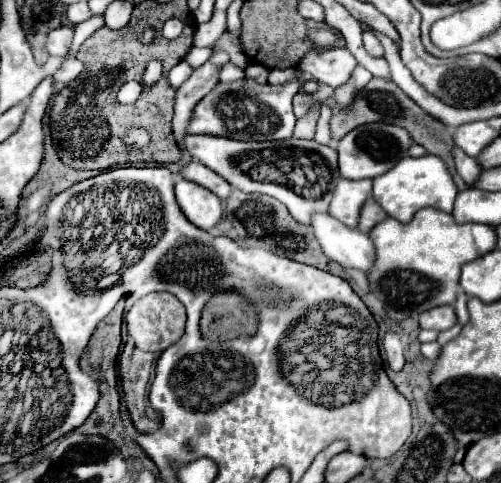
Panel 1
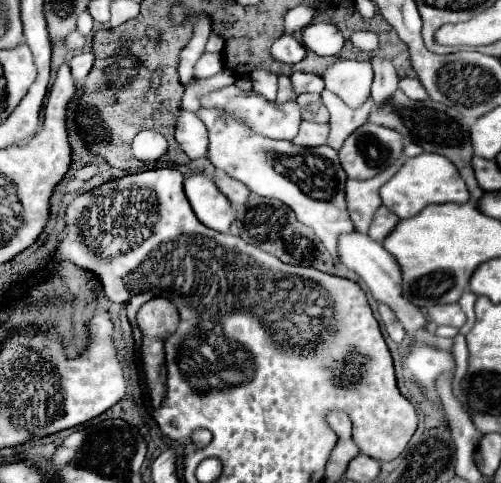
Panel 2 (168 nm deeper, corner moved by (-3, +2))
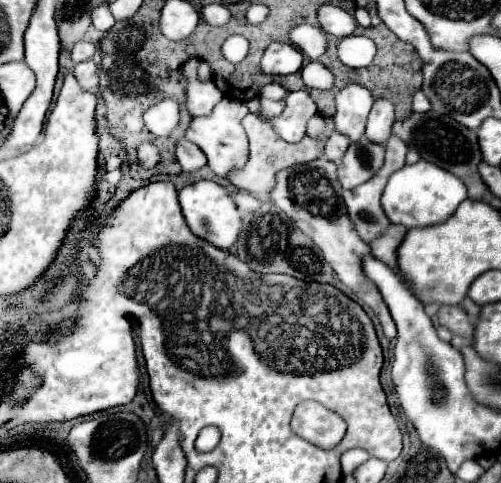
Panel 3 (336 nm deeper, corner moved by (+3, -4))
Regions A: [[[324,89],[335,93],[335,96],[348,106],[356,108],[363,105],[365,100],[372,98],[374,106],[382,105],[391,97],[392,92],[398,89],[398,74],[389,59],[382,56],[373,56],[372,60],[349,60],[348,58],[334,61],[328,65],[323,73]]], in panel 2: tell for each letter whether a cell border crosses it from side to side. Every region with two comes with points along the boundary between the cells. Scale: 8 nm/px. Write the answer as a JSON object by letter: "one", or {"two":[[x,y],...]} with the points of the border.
{"A":{"two":[[370,61],[373,72],[369,89],[370,97]]}}

